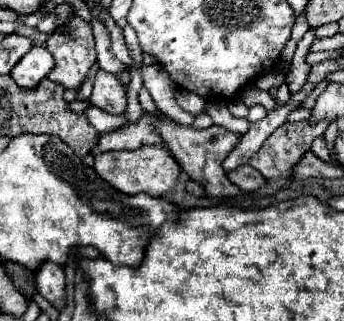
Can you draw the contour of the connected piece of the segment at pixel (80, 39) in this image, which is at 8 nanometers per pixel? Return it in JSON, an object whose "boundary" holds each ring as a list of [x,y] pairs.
{"boundary":[[[73,16],[65,24],[65,32],[53,30],[43,46],[55,60],[55,66],[47,78],[63,84],[65,88],[81,86],[91,64],[97,60],[91,24],[81,16]]]}

